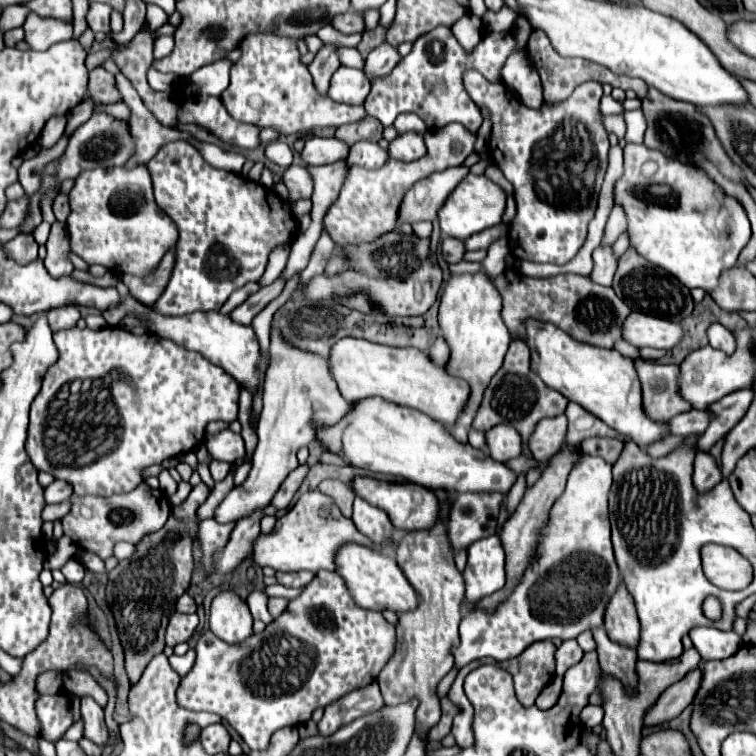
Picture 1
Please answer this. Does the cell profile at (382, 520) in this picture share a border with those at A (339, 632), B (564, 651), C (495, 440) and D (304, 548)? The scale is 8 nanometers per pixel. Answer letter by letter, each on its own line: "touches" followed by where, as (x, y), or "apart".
A: apart
B: apart
C: apart
D: touches (366, 535)

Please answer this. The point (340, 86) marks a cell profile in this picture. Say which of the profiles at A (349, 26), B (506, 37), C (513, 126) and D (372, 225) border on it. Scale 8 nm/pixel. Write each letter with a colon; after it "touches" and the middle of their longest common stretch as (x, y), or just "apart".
A: apart
B: touches (367, 94)
C: apart
D: apart

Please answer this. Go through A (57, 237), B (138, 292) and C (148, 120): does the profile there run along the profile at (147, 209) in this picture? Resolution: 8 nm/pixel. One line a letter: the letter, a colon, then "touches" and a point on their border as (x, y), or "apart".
A: touches (69, 237)
B: touches (152, 267)
C: touches (133, 168)

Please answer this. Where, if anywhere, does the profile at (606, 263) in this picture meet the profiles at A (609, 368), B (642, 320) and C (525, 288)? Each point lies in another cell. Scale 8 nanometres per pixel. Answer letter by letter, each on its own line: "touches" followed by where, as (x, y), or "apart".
A: apart
B: apart
C: touches (598, 283)

